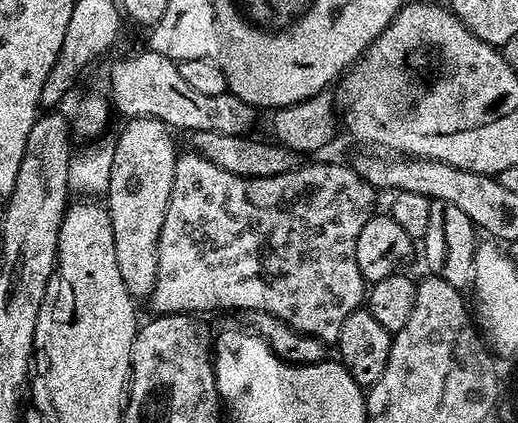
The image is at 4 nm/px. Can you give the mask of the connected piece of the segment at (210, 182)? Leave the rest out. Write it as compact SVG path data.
M200 152L188 153L178 153L171 200L167 216L163 220L161 241L157 244L157 279L153 285L153 293L147 299L148 305L153 305L152 313L201 316L204 310L257 310L258 315L270 314L291 324L291 328L295 328L301 334L315 336L326 344L336 343L339 332L343 332L343 324L347 324L347 316L362 309L367 298L367 283L359 272L359 260L355 260L355 243L359 240L359 232L363 232L364 226L367 225L367 220L371 220L378 209L379 194L375 187L367 184L367 180L361 178L349 164L336 166L333 162L317 162L314 166L302 164L283 176L244 178L217 166Z

